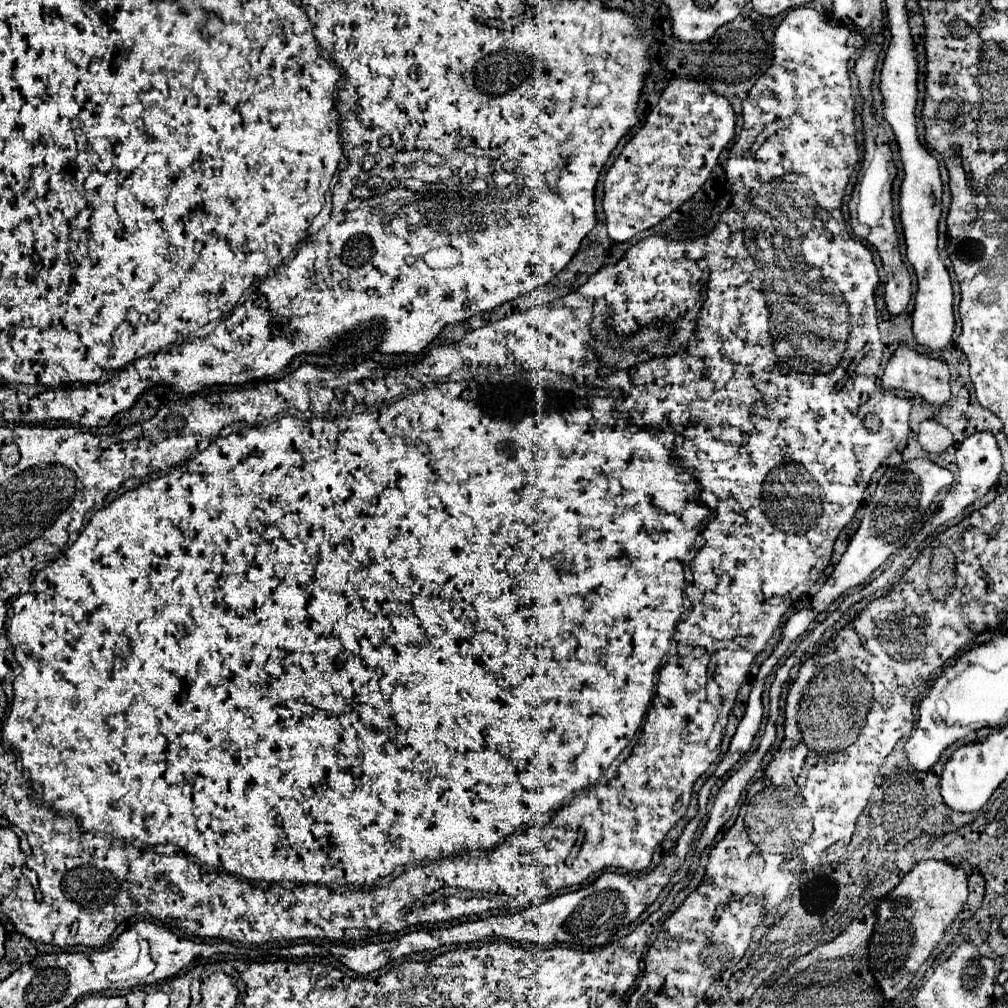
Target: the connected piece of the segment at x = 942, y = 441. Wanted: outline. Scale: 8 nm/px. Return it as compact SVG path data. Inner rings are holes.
M934 418L920 422L918 442L926 452L932 452L932 454L940 454L954 444L952 432L942 424L938 424Z

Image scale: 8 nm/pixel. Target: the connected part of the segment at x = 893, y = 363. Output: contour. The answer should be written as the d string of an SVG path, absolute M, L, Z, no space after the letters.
M898 348L894 352L894 356L888 360L884 374L882 374L884 388L902 388L908 392L916 392L934 406L942 406L948 402L948 398L950 398L950 382L948 380L950 380L950 372L948 372L948 364L944 360L924 356L912 348Z

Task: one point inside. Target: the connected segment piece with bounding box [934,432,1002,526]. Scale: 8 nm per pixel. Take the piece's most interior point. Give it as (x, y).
(978, 458)

